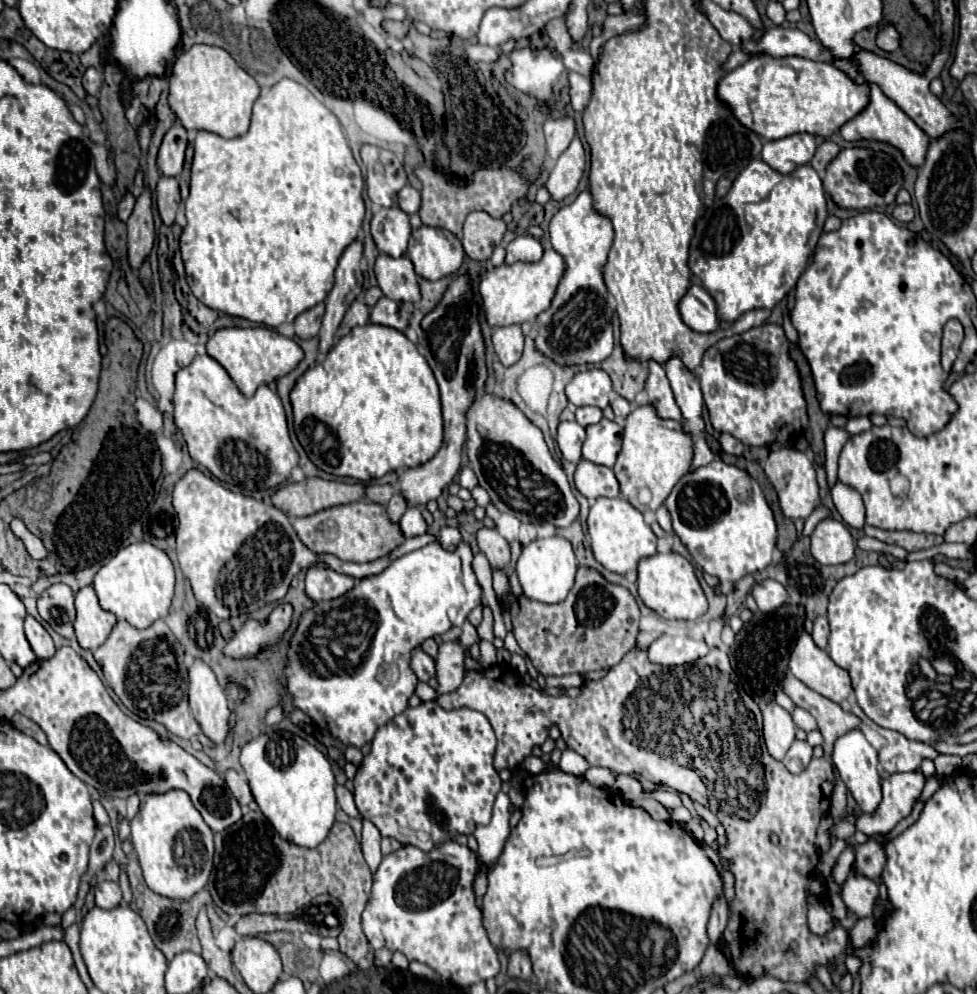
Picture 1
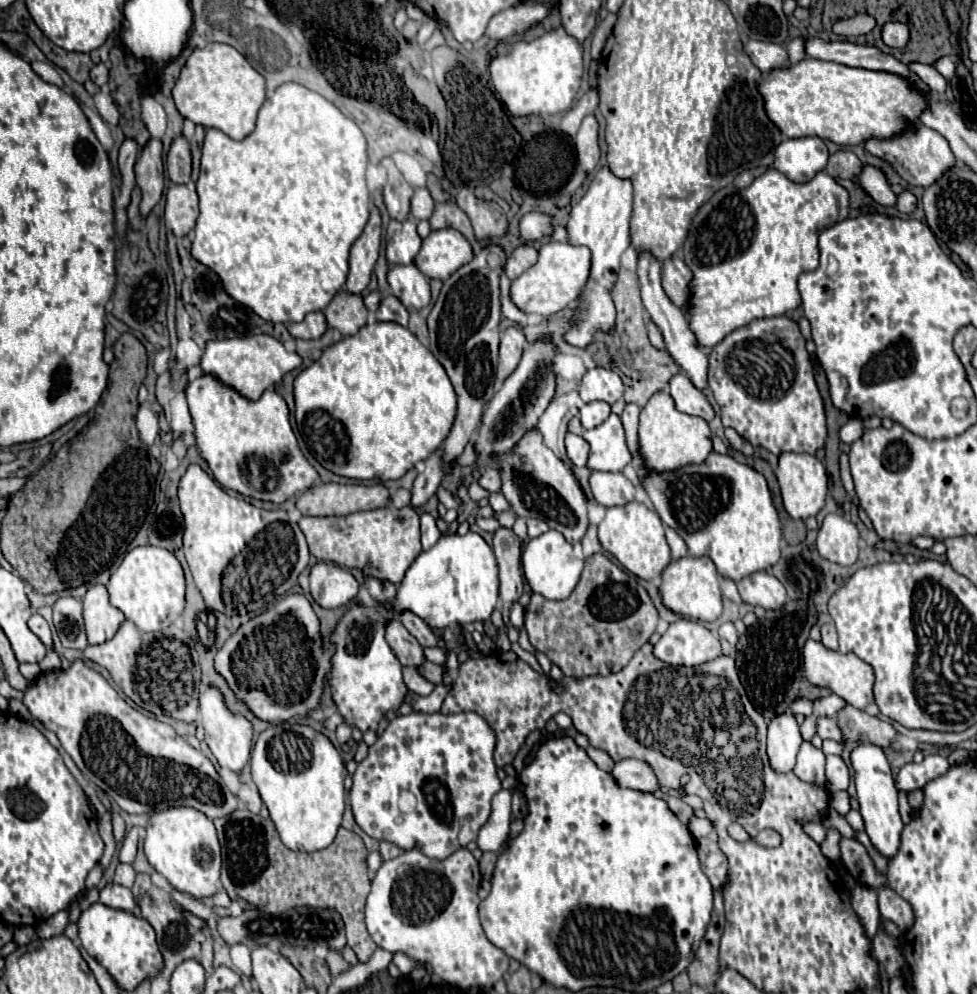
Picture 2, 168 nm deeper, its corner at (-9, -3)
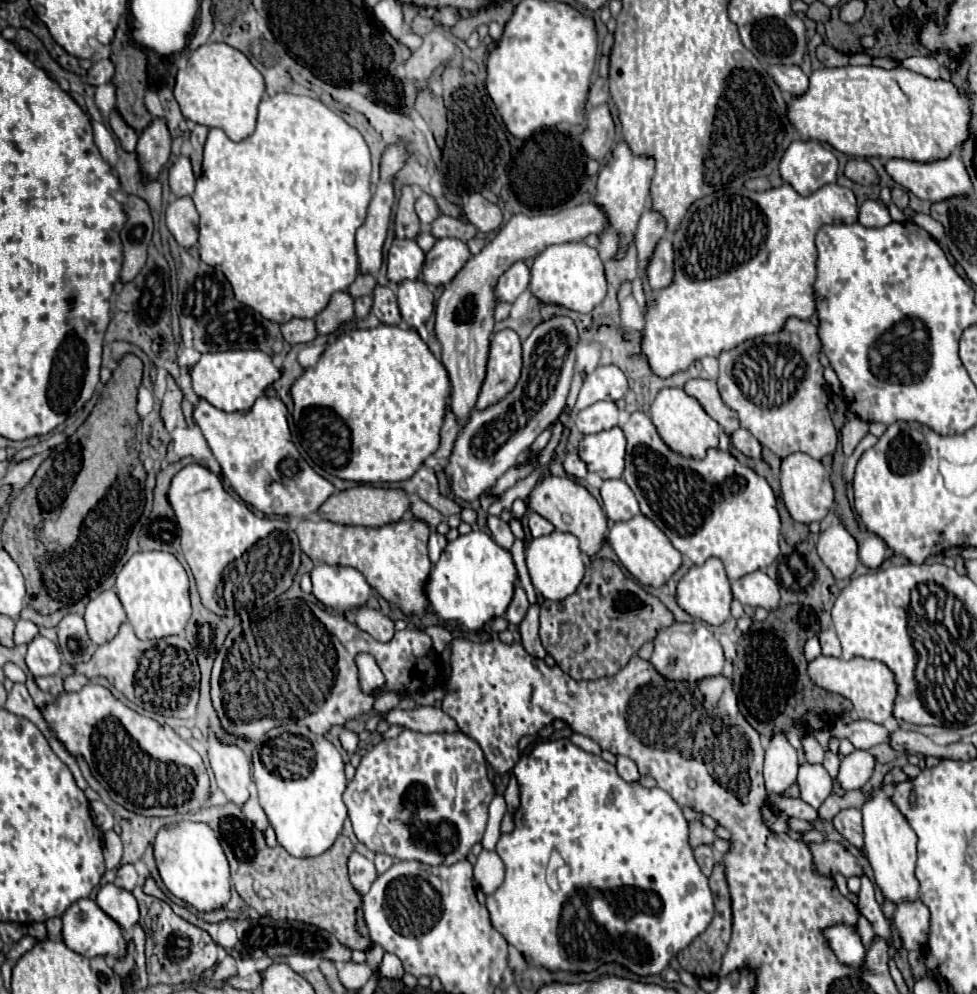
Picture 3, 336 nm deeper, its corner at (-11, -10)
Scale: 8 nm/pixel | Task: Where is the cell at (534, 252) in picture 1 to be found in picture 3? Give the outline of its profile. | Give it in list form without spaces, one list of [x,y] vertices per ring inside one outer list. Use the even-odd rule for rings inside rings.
[[[515,262],[497,282],[497,298],[501,302],[513,302],[529,286],[529,268],[525,262]]]

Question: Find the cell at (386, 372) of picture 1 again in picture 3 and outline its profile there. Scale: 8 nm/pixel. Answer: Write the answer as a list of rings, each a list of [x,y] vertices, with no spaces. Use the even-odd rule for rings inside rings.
[[[379,324],[377,328],[371,330],[351,330],[343,336],[339,336],[335,342],[331,342],[327,346],[327,350],[323,352],[323,356],[319,358],[319,362],[311,368],[307,368],[303,372],[303,376],[299,376],[299,380],[291,386],[291,396],[295,402],[295,410],[293,410],[293,420],[299,432],[299,442],[303,446],[303,450],[309,454],[309,458],[325,468],[327,474],[337,476],[341,480],[353,480],[353,482],[401,482],[401,480],[409,480],[417,468],[425,462],[425,458],[429,458],[437,448],[439,448],[439,432],[445,418],[445,408],[447,408],[447,400],[451,396],[451,382],[449,382],[449,374],[445,370],[445,366],[441,364],[441,360],[437,360],[427,344],[419,338],[419,334],[415,330],[403,330],[399,326],[387,326],[387,324]]]

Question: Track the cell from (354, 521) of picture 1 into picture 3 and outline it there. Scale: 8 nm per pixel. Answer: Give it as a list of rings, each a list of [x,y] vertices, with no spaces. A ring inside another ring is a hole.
[[[403,518],[399,522],[391,522],[379,528],[367,528],[367,526],[343,526],[333,524],[327,520],[301,520],[297,526],[297,536],[301,550],[315,562],[323,562],[329,566],[351,566],[359,570],[367,584],[375,588],[387,602],[393,602],[403,610],[403,614],[423,614],[427,610],[427,598],[423,594],[423,584],[431,572],[431,562],[427,556],[427,538],[429,538],[429,526],[423,520],[417,518]]]

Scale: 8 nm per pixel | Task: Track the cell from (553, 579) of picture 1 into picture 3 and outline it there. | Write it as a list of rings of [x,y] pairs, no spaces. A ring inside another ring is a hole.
[[[551,532],[547,536],[539,536],[527,548],[527,568],[535,590],[547,600],[563,600],[571,596],[583,578],[583,560],[579,552],[579,540],[573,534]]]

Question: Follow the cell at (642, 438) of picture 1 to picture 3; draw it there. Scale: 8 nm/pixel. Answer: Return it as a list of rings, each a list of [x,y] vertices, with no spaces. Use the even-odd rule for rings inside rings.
[[[663,388],[657,394],[649,416],[663,442],[677,454],[703,460],[709,448],[717,448],[719,424],[713,418],[709,418],[709,414],[701,408],[701,404],[695,398],[687,396],[681,388]]]

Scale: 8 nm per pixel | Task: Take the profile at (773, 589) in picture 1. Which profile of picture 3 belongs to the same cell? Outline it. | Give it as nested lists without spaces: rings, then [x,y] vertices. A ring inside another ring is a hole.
[[[757,570],[753,574],[747,574],[731,582],[731,590],[741,604],[749,604],[753,608],[761,606],[769,612],[775,610],[775,606],[779,606],[779,600],[781,600],[777,582],[771,580],[763,570]]]

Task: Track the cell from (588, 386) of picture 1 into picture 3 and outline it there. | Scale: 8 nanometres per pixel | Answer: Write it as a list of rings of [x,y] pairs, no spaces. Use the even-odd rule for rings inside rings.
[[[599,366],[593,374],[585,376],[581,386],[575,412],[599,402],[599,400],[619,400],[627,392],[627,378],[617,366]]]

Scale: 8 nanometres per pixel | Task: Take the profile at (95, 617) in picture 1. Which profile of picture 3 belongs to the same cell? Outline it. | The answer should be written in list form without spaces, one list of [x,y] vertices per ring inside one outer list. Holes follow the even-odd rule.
[[[105,590],[95,596],[85,610],[85,622],[89,638],[95,644],[105,644],[119,632],[119,626],[127,620],[125,610],[113,590]]]

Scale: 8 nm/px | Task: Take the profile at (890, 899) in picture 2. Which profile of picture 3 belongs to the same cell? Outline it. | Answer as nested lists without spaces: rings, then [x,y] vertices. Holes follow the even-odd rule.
[[[903,900],[895,910],[895,926],[901,934],[901,942],[909,952],[909,966],[915,978],[927,974],[923,964],[923,946],[929,936],[929,910],[919,900]]]

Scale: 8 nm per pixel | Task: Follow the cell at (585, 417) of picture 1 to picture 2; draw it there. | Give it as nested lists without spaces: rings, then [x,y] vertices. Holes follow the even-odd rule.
[[[591,401],[591,403],[583,405],[579,411],[581,411],[581,425],[585,429],[593,429],[593,427],[601,425],[609,417],[611,407],[605,401]]]

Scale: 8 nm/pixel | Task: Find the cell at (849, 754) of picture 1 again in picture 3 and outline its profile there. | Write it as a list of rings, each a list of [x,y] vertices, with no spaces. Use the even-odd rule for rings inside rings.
[[[873,788],[867,794],[861,812],[863,812],[863,828],[865,828],[865,854],[883,896],[893,900],[895,904],[903,900],[917,900],[919,882],[913,874],[917,860],[917,850],[915,850],[917,834],[911,830],[907,818],[903,818],[903,814],[895,806],[895,802],[891,802],[891,796],[883,788]]]

